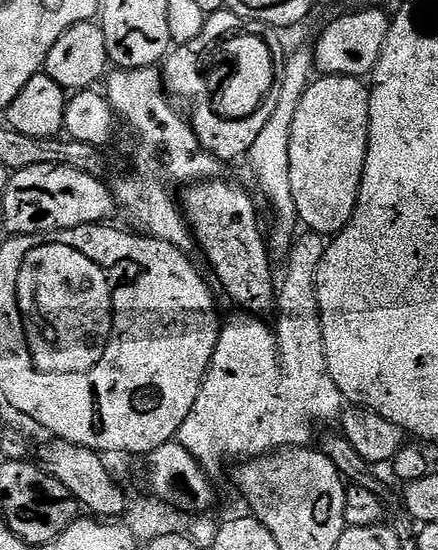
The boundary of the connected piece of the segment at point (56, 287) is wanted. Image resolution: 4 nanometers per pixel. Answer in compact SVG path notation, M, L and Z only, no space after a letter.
M56 240L50 244L42 243L24 258L19 272L17 304L20 306L32 362L41 373L86 373L98 364L113 330L113 286L109 284L107 276L106 269L83 257L73 247L63 246Z

